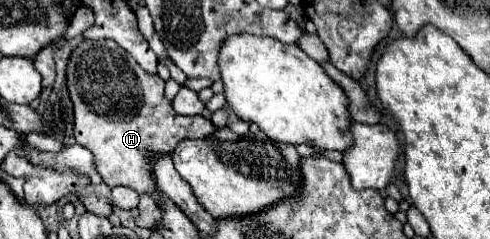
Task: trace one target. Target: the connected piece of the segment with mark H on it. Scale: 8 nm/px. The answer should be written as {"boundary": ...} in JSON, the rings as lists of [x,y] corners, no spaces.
{"boundary":[[[85,40],[73,54],[67,66],[67,84],[75,106],[75,138],[81,146],[97,158],[97,172],[107,186],[129,186],[137,194],[151,194],[157,202],[157,186],[149,168],[149,158],[159,154],[173,154],[181,140],[199,140],[215,134],[215,126],[203,116],[181,116],[165,98],[165,82],[159,74],[149,74],[133,60],[133,56],[113,40]]]}

